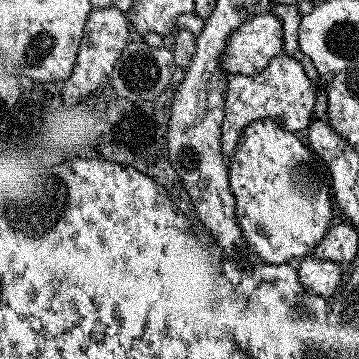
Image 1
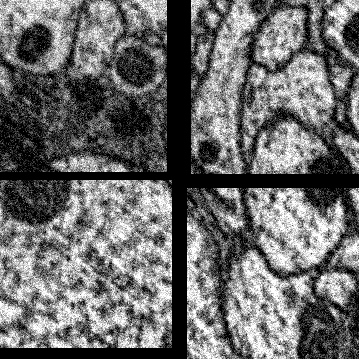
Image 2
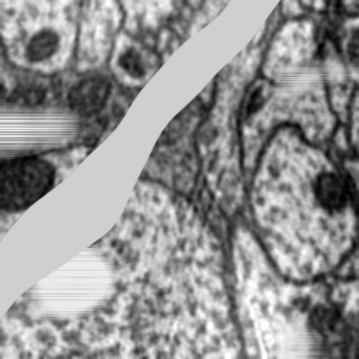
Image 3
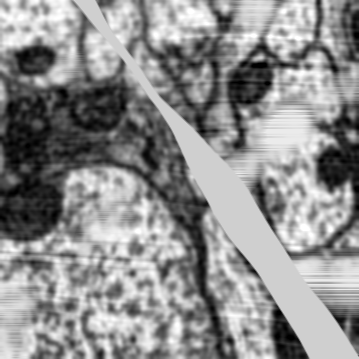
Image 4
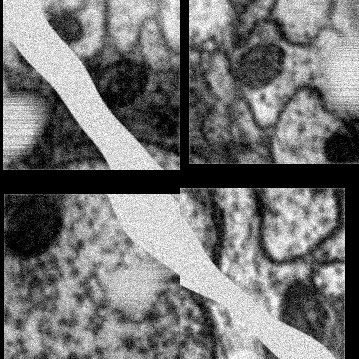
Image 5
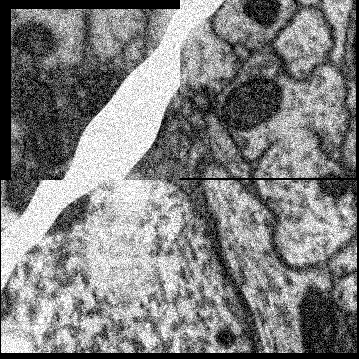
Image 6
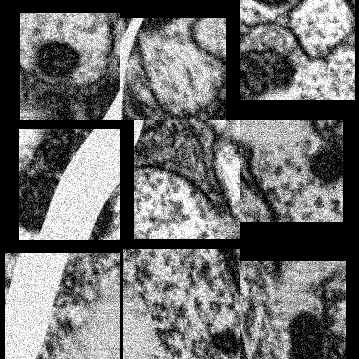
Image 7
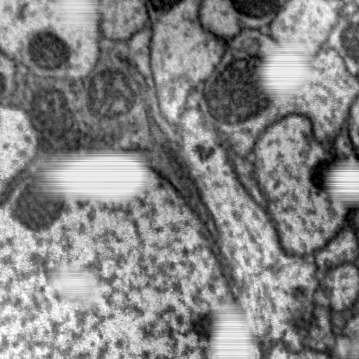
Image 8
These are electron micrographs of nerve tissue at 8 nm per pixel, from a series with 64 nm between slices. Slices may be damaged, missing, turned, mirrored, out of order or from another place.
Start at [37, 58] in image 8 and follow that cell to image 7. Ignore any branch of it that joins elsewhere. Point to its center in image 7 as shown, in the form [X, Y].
[48, 21]

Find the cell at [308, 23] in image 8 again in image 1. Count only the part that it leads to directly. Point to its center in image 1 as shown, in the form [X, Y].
[257, 43]

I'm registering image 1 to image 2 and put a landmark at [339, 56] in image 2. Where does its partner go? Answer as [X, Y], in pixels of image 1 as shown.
[321, 60]

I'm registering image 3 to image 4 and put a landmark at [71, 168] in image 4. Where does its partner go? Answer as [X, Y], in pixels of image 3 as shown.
[64, 147]

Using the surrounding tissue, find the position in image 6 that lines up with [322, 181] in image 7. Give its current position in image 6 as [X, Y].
[332, 198]

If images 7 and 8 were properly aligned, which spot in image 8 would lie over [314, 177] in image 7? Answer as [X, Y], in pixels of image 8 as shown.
[310, 186]

